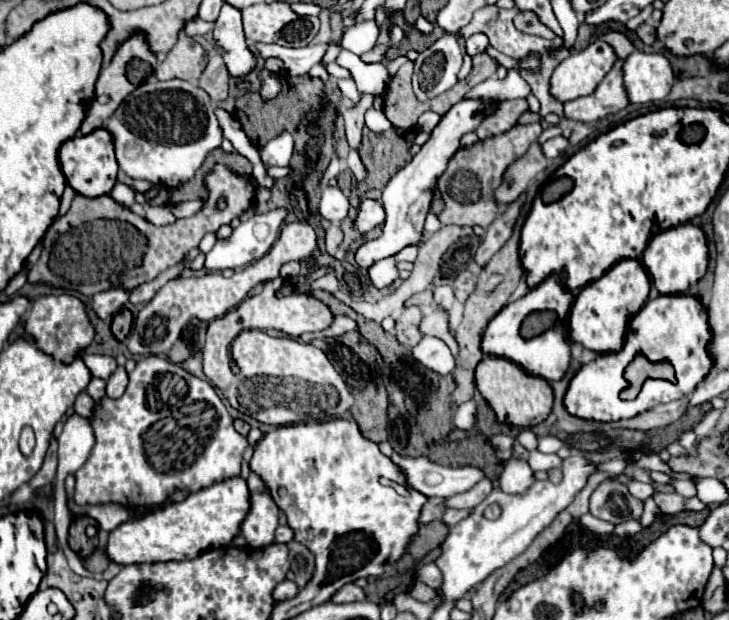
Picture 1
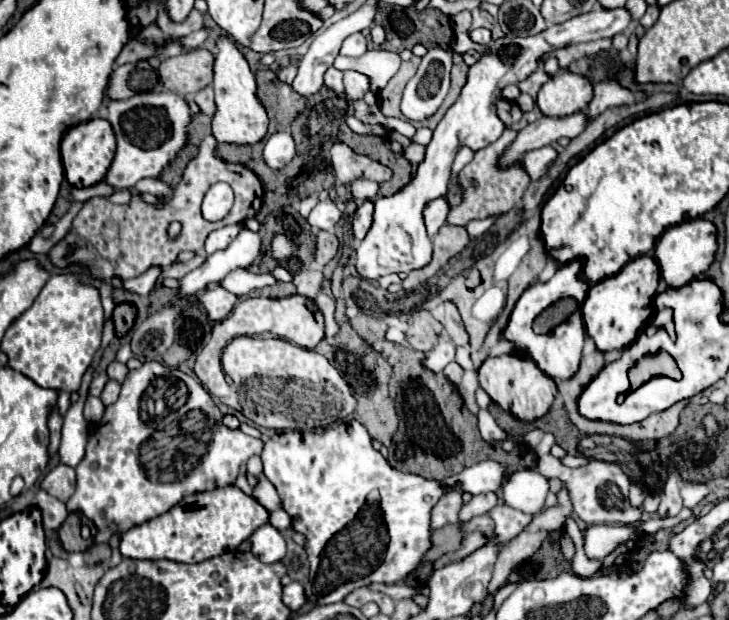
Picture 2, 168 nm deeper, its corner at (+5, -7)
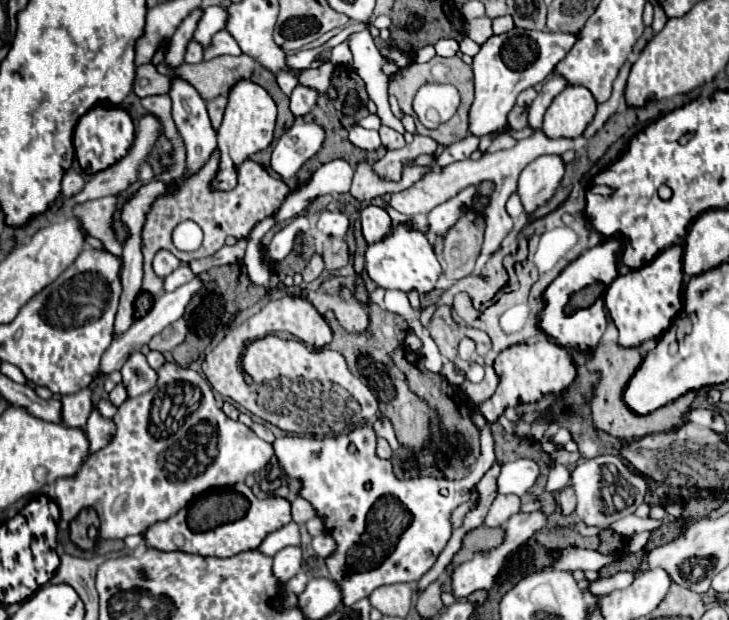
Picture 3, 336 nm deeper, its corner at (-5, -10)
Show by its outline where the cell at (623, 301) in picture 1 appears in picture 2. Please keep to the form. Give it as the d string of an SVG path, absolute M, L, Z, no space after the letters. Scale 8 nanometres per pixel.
M644 255L624 265L620 273L590 285L580 311L582 311L582 319L586 325L586 335L594 339L596 347L602 353L624 349L636 339L638 331L650 319L650 305L656 295L658 281L660 281L660 273L658 273L656 261Z

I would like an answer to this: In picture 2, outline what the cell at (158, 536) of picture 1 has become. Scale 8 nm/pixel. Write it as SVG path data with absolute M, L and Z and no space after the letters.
M230 485L188 495L168 513L120 533L120 553L128 559L170 559L178 563L198 563L228 551L236 551L238 545L266 521L268 511L250 495L242 493L236 485Z

